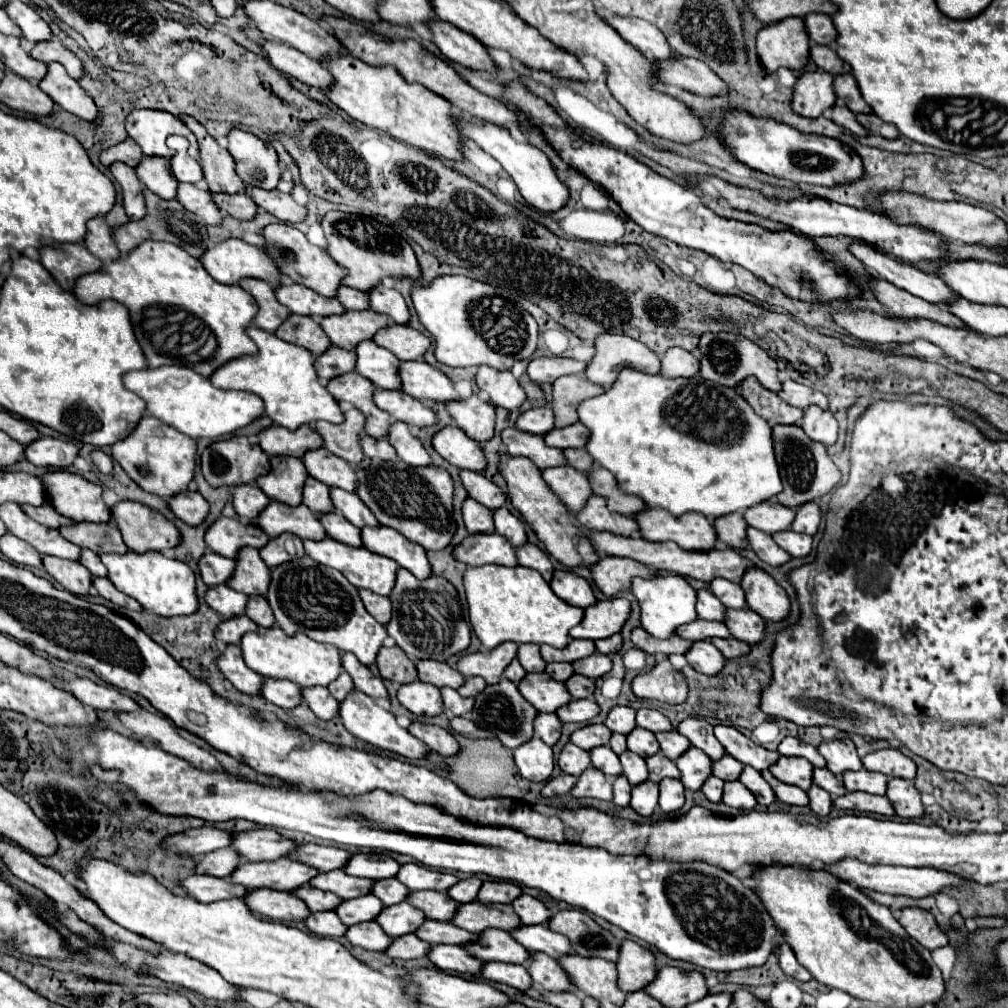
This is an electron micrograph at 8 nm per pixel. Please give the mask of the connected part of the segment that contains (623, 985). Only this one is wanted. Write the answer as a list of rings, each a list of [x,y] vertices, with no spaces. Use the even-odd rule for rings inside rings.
[[[623,941],[621,951],[619,951],[619,961],[617,961],[617,971],[619,971],[619,989],[625,993],[633,991],[643,991],[649,981],[657,975],[657,963],[655,955],[635,943],[635,941]]]

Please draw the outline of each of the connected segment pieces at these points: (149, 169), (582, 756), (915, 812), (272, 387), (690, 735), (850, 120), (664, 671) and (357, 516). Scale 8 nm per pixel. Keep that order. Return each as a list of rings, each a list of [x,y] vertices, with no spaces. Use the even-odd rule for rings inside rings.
[[[145,157],[137,165],[135,171],[137,171],[137,177],[141,179],[141,183],[149,191],[153,191],[155,195],[161,195],[161,199],[175,199],[179,183],[169,169],[169,159]]]
[[[567,743],[559,755],[559,767],[563,769],[563,773],[579,777],[585,769],[591,767],[591,757],[587,751],[581,751],[577,745]]]
[[[891,779],[887,785],[887,799],[901,819],[919,819],[925,815],[921,793],[907,779]]]
[[[249,327],[247,333],[257,343],[259,353],[255,357],[243,355],[217,369],[211,375],[211,383],[215,387],[225,391],[249,391],[259,395],[265,403],[265,413],[273,419],[273,423],[287,427],[289,431],[321,419],[329,423],[341,423],[345,419],[335,397],[327,391],[327,387],[317,381],[317,371],[313,369],[315,357],[307,349],[281,341],[275,333],[267,333],[257,327]]]
[[[689,717],[679,725],[679,733],[685,735],[693,747],[705,751],[713,761],[717,761],[725,755],[725,747],[715,739],[713,725],[707,719]]]
[[[835,105],[835,107],[831,109],[831,119],[833,119],[837,125],[849,129],[849,131],[851,131],[853,135],[857,135],[857,137],[867,137],[867,135],[869,135],[869,131],[867,131],[863,125],[859,125],[859,121],[855,119],[855,115],[853,115],[845,105]]]
[[[663,659],[645,675],[637,675],[633,679],[633,693],[641,699],[657,699],[675,705],[687,699],[689,687],[685,675],[677,671],[669,659]]]
[[[331,489],[331,499],[333,499],[335,509],[355,527],[363,529],[363,527],[377,527],[379,525],[375,515],[363,505],[363,501],[357,497],[357,493],[349,493],[343,489]]]

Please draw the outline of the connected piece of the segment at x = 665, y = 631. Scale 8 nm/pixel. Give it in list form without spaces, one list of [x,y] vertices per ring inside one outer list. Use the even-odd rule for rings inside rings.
[[[667,575],[667,577],[655,577],[655,579],[633,579],[631,585],[633,595],[639,599],[641,605],[641,625],[647,633],[651,633],[657,639],[669,639],[671,635],[675,635],[677,627],[695,621],[697,609],[697,591],[687,583],[687,579],[679,577],[679,575]]]

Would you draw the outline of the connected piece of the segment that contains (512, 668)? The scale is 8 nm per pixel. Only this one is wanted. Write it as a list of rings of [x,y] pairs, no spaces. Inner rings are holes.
[[[513,659],[511,665],[505,669],[505,677],[507,677],[509,681],[513,681],[515,685],[517,685],[525,675],[527,675],[527,671],[521,667],[521,663],[519,663],[517,659]]]

